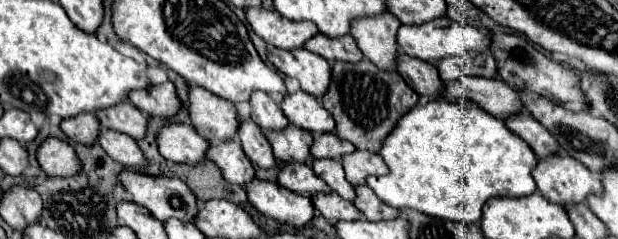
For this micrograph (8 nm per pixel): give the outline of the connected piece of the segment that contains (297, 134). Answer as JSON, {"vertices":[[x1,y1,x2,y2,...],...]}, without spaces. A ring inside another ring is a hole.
{"vertices":[[285,126,285,130,263,130,265,138,269,140,271,148,273,148,273,154,279,162,307,162,311,160,311,142,313,142,313,136,305,130,301,130,299,126]]}

